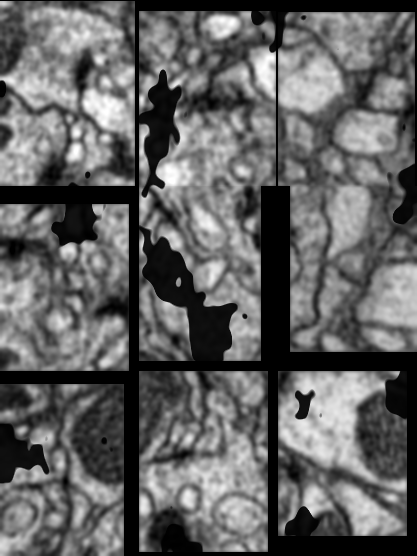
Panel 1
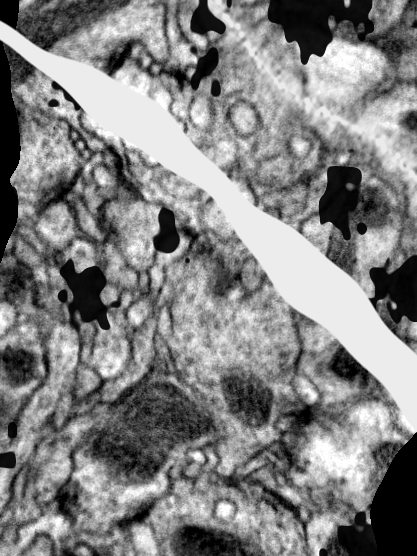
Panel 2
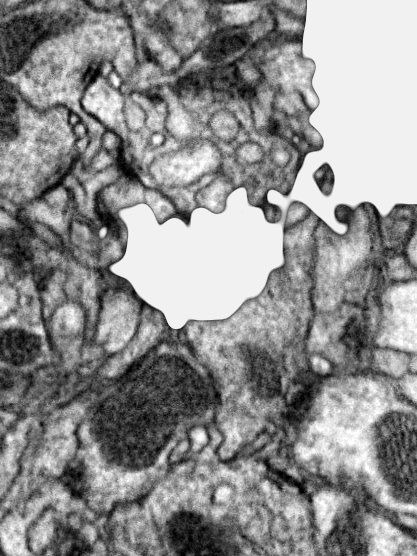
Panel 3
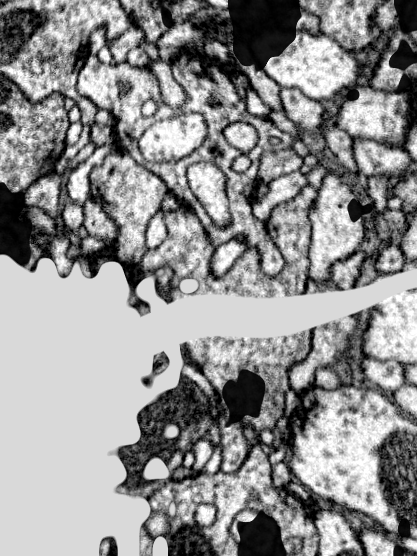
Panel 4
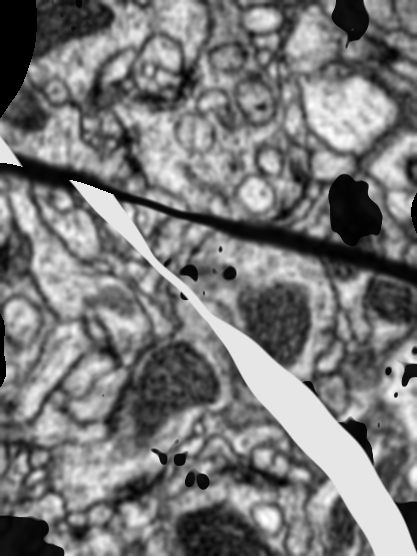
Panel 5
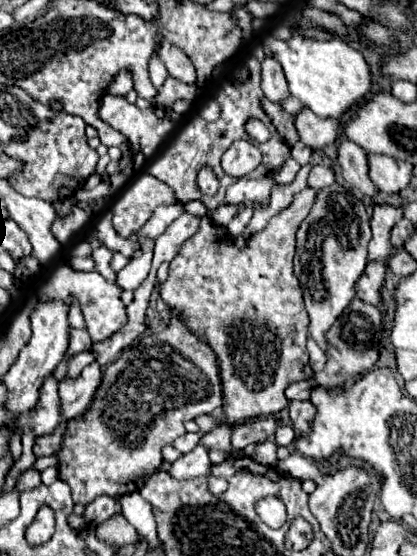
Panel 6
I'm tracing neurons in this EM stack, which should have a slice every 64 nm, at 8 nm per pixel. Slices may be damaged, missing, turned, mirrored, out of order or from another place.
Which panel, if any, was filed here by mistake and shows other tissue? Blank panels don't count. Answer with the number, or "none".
none

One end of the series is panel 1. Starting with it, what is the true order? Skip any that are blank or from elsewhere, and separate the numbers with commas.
1, 4, 3, 2, 6, 5

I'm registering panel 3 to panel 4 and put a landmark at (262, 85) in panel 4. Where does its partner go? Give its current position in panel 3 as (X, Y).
(266, 98)

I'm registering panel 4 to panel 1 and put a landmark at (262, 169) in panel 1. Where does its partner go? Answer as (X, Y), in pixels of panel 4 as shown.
(258, 139)

